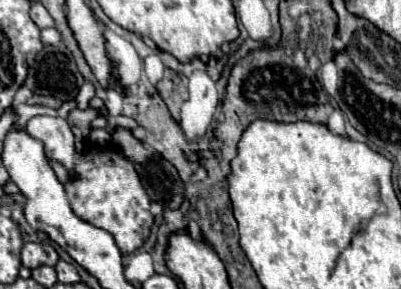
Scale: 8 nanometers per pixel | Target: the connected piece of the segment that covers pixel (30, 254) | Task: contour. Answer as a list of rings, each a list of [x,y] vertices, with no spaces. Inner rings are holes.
[[[29,242],[21,250],[21,260],[23,260],[25,268],[33,270],[33,268],[39,268],[39,266],[55,266],[57,260],[59,260],[59,254],[55,252],[55,248],[51,244]]]

